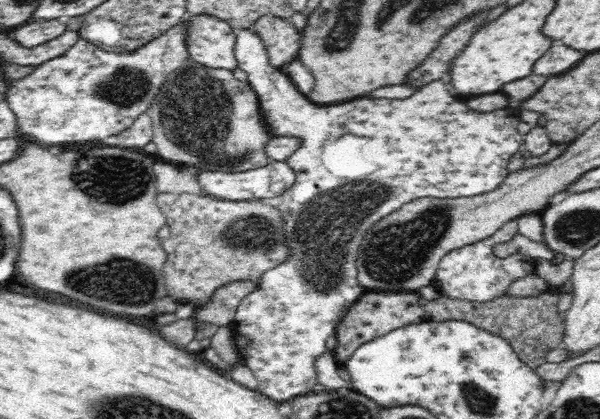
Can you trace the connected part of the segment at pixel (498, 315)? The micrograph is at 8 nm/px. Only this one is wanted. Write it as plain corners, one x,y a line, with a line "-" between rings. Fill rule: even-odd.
547,291
529,299
500,296
487,302
464,301
447,296
433,301
424,300
423,309
427,318
433,321
468,321
479,329
497,334
511,344
520,361
528,367
537,368
546,363
545,355
549,351
561,347
564,318
557,312
559,297
560,292
554,291

